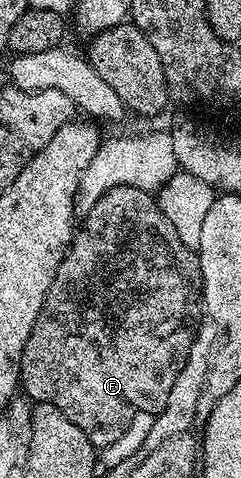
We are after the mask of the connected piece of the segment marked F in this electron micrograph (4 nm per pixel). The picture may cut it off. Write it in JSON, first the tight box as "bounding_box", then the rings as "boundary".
{"bounding_box":[20,186,201,450],"boundary":[[[119,186],[103,194],[103,198],[99,198],[99,202],[95,202],[95,206],[90,211],[92,215],[89,224],[77,240],[72,257],[66,260],[64,268],[61,268],[58,284],[54,284],[49,303],[39,310],[39,318],[35,318],[35,326],[27,338],[27,346],[23,346],[20,387],[30,401],[55,406],[67,418],[71,418],[71,422],[75,422],[75,426],[79,426],[79,430],[83,430],[83,434],[89,436],[94,449],[100,450],[111,446],[115,438],[123,435],[123,430],[127,430],[136,412],[156,414],[167,406],[171,386],[175,386],[175,378],[189,356],[195,335],[193,327],[201,314],[201,263],[194,249],[183,246],[183,242],[179,242],[179,234],[175,234],[175,226],[171,226],[171,222],[159,210],[154,193],[144,192],[131,186]]]}

